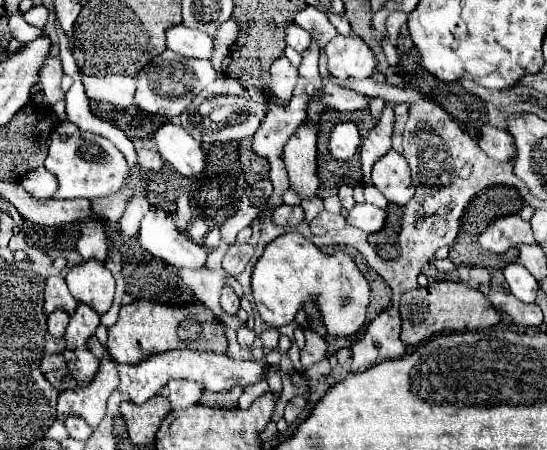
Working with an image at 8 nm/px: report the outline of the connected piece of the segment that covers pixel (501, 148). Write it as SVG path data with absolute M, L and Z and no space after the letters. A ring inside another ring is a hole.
M483 124L479 128L479 136L477 136L477 146L481 146L481 150L497 160L497 162L507 162L513 154L515 154L515 146L511 142L513 138L509 134L505 134L499 128L493 128L489 124Z

